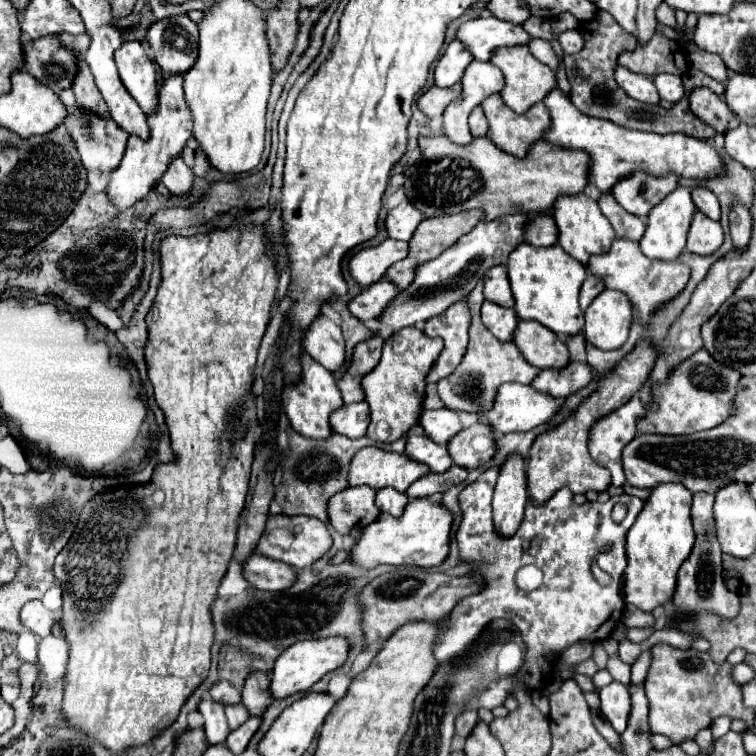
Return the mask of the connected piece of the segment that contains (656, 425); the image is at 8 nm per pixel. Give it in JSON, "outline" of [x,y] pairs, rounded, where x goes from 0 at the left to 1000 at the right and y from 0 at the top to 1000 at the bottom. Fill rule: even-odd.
{"outline":[[[931,460],[905,476],[878,505],[865,508],[865,529],[870,545],[857,545],[844,556],[844,574],[878,574],[897,577],[910,571],[926,571],[952,563],[963,548],[968,548],[971,524],[976,519],[979,492],[947,479]]]}

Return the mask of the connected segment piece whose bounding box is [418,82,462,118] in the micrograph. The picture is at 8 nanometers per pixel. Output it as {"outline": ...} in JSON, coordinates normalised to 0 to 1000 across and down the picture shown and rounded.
{"outline":[[[601,111],[595,116],[579,116],[579,114],[571,114],[569,119],[563,119],[556,130],[553,130],[553,143],[569,153],[569,156],[577,156],[577,153],[585,153],[587,151],[587,143],[603,132],[611,122],[611,111]]]}

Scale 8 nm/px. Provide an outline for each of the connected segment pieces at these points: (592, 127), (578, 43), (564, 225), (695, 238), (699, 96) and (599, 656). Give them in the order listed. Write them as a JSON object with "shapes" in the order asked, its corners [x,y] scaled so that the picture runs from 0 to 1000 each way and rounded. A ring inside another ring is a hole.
{"shapes":[[[[741,116],[730,119],[725,130],[720,130],[720,138],[725,140],[728,153],[730,153],[730,167],[725,177],[720,180],[720,185],[738,193],[743,190],[743,196],[778,201],[783,209],[778,238],[780,243],[791,246],[794,254],[807,254],[812,243],[820,241],[820,233],[836,233],[833,228],[844,228],[844,225],[860,233],[894,230],[899,235],[905,233],[907,238],[939,238],[939,235],[950,235],[960,230],[958,212],[934,185],[923,185],[902,175],[868,177],[868,175],[831,172],[804,159],[775,153],[759,143],[759,138],[751,132],[751,127],[741,122]]],[[[749,40],[749,42],[743,42],[738,48],[738,53],[741,53],[743,66],[749,71],[762,71],[762,69],[767,69],[772,63],[772,50],[767,48],[765,40]]],[[[775,257],[741,259],[730,272],[730,286],[738,299],[738,323],[772,352],[778,352],[780,339],[804,333],[804,328],[815,315],[815,310],[810,307],[810,299],[804,296],[804,288],[791,275],[791,267],[778,262]]],[[[921,280],[910,307],[907,331],[923,339],[939,339],[955,325],[955,320],[958,320],[958,310],[952,294],[944,294],[929,280]]],[[[921,116],[913,124],[913,143],[926,159],[931,159],[931,164],[942,167],[950,177],[963,175],[966,164],[974,159],[963,138],[937,116]]],[[[786,849],[784,851],[786,860],[784,860],[784,873],[787,874],[791,886],[796,886],[802,884],[803,874],[806,872],[806,866],[799,858],[798,851],[796,849]]]]}

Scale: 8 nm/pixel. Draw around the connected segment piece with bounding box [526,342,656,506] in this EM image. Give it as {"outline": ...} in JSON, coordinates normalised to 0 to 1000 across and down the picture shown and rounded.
{"outline":[[[847,452],[817,484],[812,492],[799,497],[791,508],[791,516],[772,532],[767,540],[738,566],[730,566],[720,574],[714,574],[704,587],[704,606],[698,601],[696,614],[696,640],[698,640],[698,661],[709,669],[722,667],[725,659],[730,659],[741,646],[754,646],[757,653],[775,653],[778,648],[799,651],[807,643],[807,624],[804,619],[788,614],[778,598],[778,579],[783,561],[823,534],[828,534],[860,500],[862,484],[868,479],[868,466],[857,452]]]}

